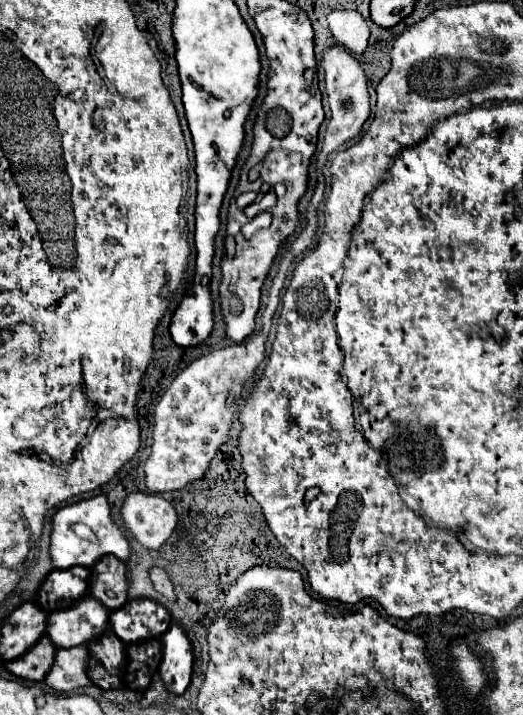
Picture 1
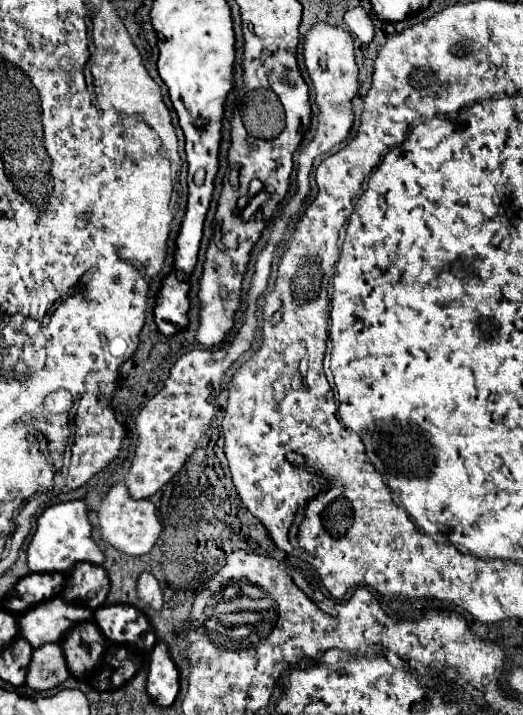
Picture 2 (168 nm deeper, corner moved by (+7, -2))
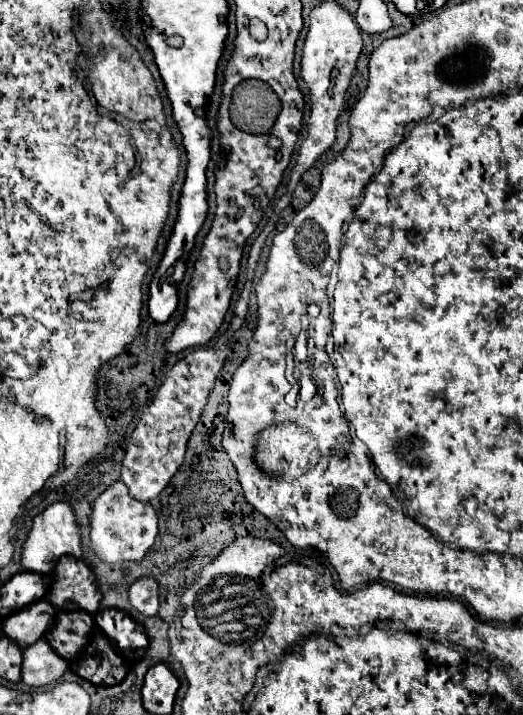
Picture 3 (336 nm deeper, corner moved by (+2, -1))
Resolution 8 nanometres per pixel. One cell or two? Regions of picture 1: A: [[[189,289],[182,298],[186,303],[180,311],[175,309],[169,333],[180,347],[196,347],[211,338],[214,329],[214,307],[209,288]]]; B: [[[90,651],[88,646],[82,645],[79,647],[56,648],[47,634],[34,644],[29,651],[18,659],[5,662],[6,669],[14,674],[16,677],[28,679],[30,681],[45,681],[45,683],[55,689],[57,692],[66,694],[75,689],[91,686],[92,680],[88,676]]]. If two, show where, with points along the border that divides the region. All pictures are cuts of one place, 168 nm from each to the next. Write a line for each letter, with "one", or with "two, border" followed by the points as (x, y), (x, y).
A: one
B: two, border (57, 648), (53, 664), (46, 672), (44, 680)

